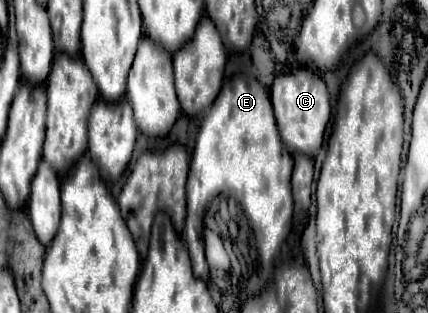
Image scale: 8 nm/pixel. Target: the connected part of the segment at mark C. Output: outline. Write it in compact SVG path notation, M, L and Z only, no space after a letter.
M297 69L291 73L279 75L271 85L271 103L275 109L277 127L285 147L293 153L303 153L311 157L321 147L323 133L331 115L329 93L323 79L315 75L311 69Z

